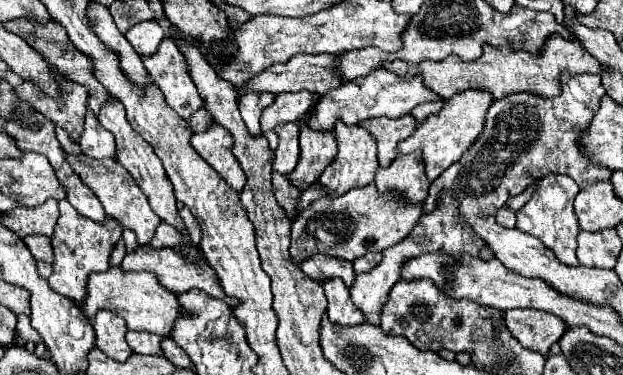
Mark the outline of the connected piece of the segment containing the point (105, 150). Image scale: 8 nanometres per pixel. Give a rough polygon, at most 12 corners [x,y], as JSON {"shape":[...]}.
{"shape":[[86,114],[78,140],[90,158],[114,158],[112,132]]}

